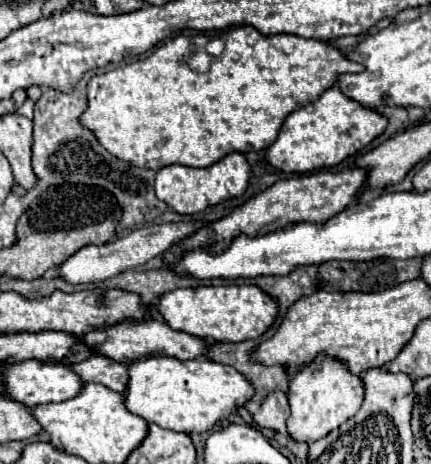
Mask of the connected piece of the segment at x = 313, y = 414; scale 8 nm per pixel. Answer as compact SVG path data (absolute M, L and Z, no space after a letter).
M320 354L312 364L304 366L292 380L288 390L290 418L286 420L288 434L296 442L314 442L328 436L332 430L350 420L362 406L364 386L362 380L346 368L344 362L338 362L326 354Z

